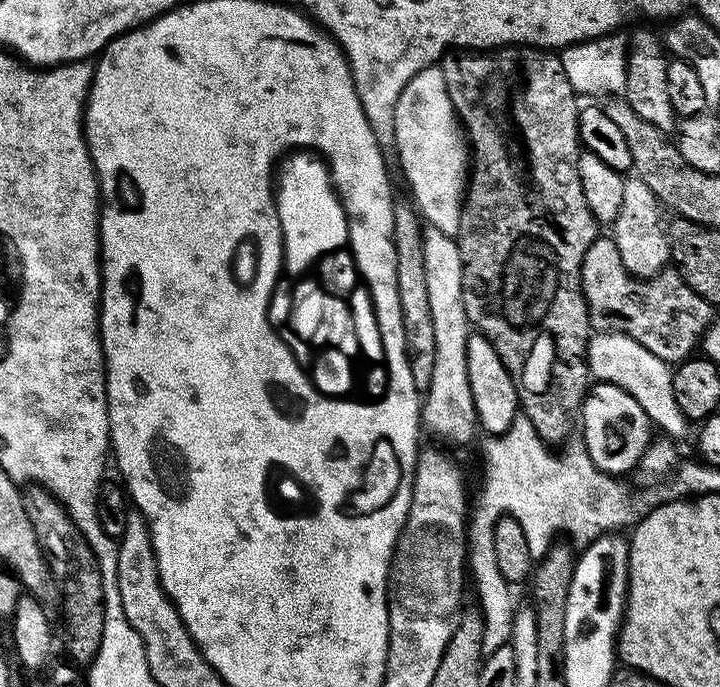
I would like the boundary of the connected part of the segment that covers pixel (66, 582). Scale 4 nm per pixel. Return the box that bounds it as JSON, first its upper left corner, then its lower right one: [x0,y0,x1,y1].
[22,486,104,666]

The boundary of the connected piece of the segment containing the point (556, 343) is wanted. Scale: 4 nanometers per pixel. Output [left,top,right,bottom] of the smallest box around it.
[438,46,598,446]

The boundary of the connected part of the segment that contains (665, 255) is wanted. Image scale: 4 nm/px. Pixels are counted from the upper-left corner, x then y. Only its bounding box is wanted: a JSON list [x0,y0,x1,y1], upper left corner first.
[610,175,672,280]

